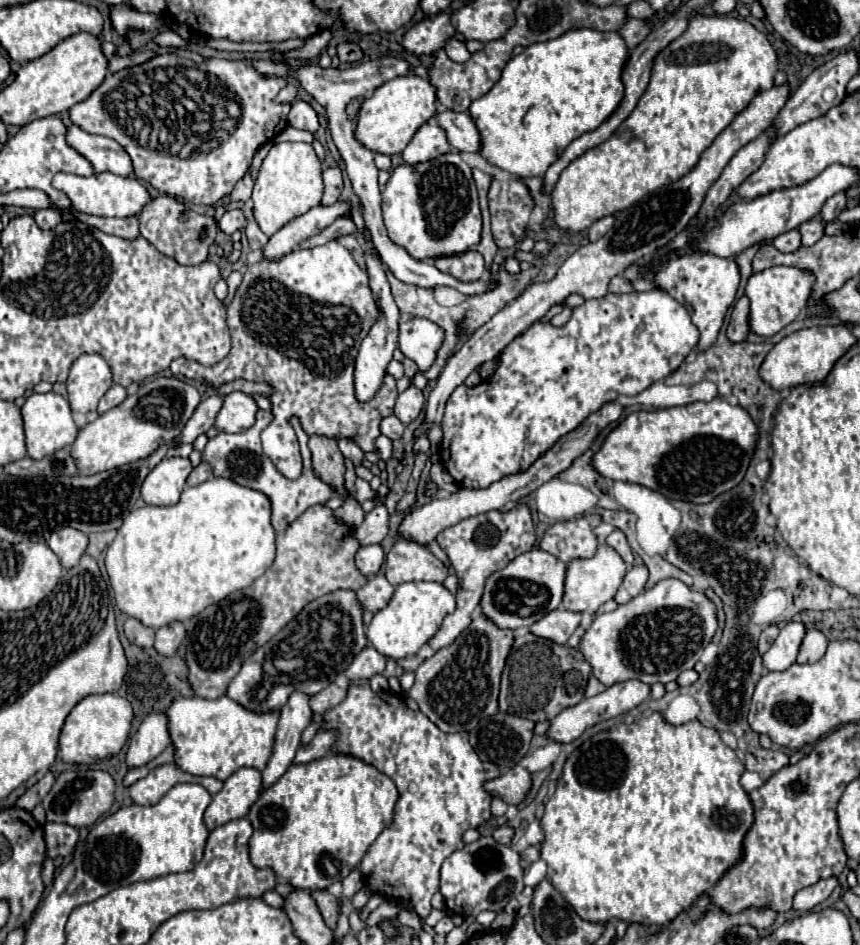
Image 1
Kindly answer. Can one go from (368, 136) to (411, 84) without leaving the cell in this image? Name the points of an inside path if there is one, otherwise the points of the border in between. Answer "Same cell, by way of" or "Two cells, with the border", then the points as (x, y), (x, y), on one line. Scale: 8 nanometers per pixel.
Same cell, by way of (373, 130), (402, 87)

